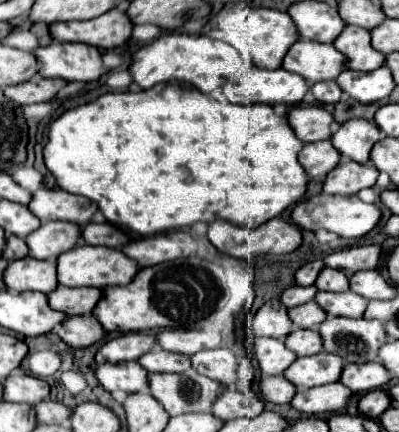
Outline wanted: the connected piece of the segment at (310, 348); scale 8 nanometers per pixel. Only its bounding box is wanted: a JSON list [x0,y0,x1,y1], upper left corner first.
[284,329,322,357]

